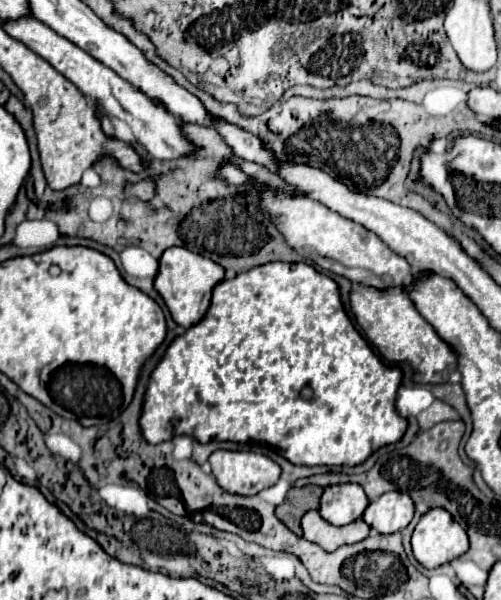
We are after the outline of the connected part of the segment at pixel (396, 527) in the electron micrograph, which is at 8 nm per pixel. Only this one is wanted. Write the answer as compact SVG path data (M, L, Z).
M390 491L378 501L370 503L362 519L378 533L396 533L404 529L414 517L414 501L408 493Z

